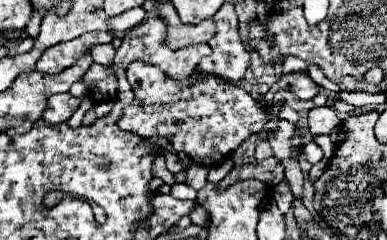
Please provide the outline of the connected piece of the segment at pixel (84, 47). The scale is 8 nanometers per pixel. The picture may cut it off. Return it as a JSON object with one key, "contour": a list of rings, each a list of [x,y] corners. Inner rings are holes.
{"contour":[[[87,32],[75,40],[57,44],[53,48],[49,48],[41,60],[37,62],[37,70],[39,72],[47,72],[47,74],[57,74],[63,72],[65,68],[69,68],[77,58],[81,58],[85,52],[91,50],[91,46],[95,44],[111,44],[113,42],[113,34],[109,32]]]}

